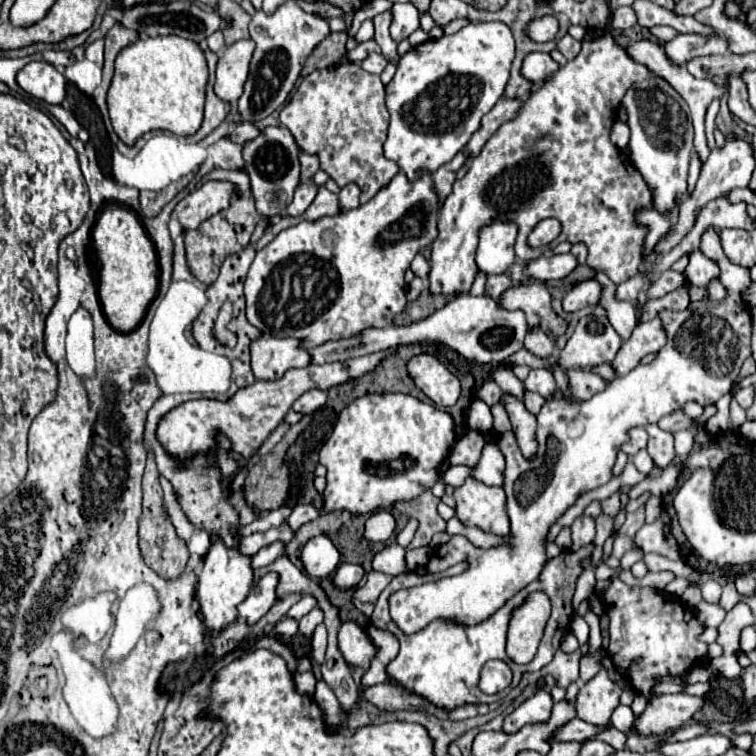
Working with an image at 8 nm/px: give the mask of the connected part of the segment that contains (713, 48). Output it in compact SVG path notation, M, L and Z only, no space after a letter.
M676 35L672 41L664 43L664 53L674 65L686 65L688 59L714 55L714 53L726 53L728 43L722 35L716 35L712 39L702 35Z

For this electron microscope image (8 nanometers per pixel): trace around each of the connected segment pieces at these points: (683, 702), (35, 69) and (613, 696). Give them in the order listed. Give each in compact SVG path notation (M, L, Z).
M684 693L676 695L656 695L648 699L646 709L634 719L632 729L640 737L662 737L668 731L682 727L692 715L702 707L702 697L692 697Z
M30 61L26 63L16 77L18 85L36 99L46 103L62 103L66 95L66 77L58 73L46 61Z
M600 671L590 681L582 685L576 697L578 719L592 723L596 727L606 727L610 723L612 711L618 707L620 689L608 679L606 671Z

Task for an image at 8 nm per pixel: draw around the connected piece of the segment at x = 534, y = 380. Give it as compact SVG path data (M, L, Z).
M532 369L524 381L524 387L526 387L526 391L534 391L542 397L548 397L556 389L556 383L548 369Z

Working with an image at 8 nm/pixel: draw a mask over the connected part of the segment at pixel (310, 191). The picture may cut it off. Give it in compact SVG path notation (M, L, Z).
M312 181L300 183L298 189L296 189L296 193L294 193L294 201L286 209L288 215L302 215L310 207L312 199L316 197L316 191L318 191L318 187Z

